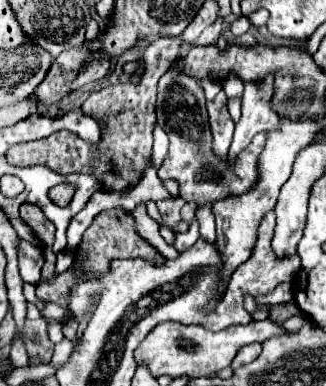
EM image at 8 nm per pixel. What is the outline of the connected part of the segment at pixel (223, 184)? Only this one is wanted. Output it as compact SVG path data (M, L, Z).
M175 67L169 69L157 85L157 121L163 127L163 131L169 135L169 153L163 161L163 167L159 169L159 177L175 179L181 185L181 195L185 201L205 203L205 201L219 201L227 195L243 195L253 185L257 185L259 169L259 153L265 147L267 133L257 133L253 137L251 145L241 153L239 163L235 169L227 167L227 161L219 161L211 151L211 131L207 121L207 109L205 109L205 95L199 81L185 77Z

